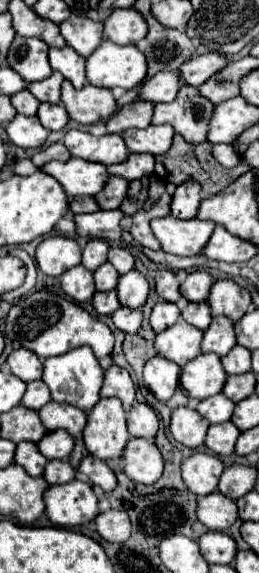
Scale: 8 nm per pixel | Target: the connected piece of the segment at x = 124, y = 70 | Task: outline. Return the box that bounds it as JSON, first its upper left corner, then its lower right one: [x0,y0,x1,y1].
[86,41,146,89]

